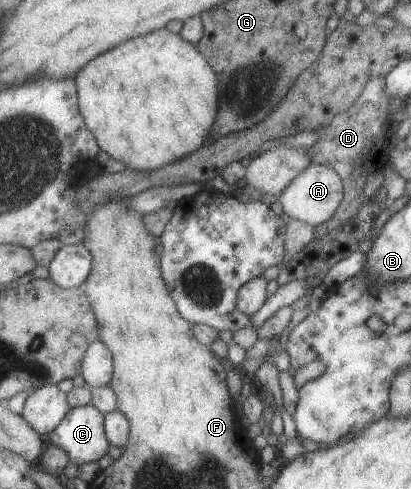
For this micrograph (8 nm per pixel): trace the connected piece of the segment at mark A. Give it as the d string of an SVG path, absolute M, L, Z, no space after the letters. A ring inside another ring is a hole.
M315 161L299 172L292 182L276 196L276 208L289 218L301 220L315 227L327 221L335 213L342 197L343 184L339 174L321 161Z

